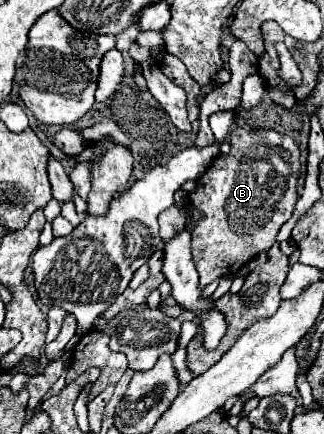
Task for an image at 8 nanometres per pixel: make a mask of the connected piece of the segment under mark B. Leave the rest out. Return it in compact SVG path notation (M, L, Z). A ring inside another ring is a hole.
M236 128L228 140L232 144L230 154L220 154L204 176L198 178L200 182L196 182L196 190L188 194L190 204L204 212L204 220L200 220L192 232L192 256L200 272L202 288L218 276L238 274L246 262L254 260L260 252L266 252L276 242L278 230L288 222L298 200L296 184L300 178L300 148L294 138L263 128Z

